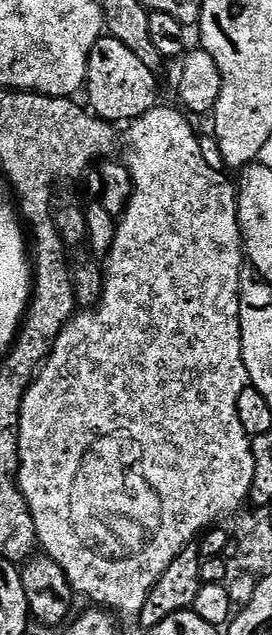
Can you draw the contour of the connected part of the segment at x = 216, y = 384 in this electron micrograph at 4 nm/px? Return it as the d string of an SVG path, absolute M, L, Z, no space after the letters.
M157 106L137 120L130 121L126 128L128 129L127 132L124 132L124 148L126 144L124 163L127 170L130 171L134 189L130 194L130 199L126 201L126 211L122 213L120 223L117 225L115 241L112 242L110 255L104 260L105 280L103 282L102 301L93 311L79 311L74 319L67 324L66 329L56 338L54 349L50 351L45 364L38 369L38 374L34 377L34 383L30 385L30 389L24 394L20 426L18 427L18 489L24 494L26 505L30 508L30 515L34 517L34 529L38 535L38 544L41 551L49 556L51 560L56 561L60 566L60 570L64 570L68 582L74 587L74 591L79 597L87 596L94 603L91 605L101 606L119 617L121 617L120 615L134 616L134 618L141 617L144 602L148 598L148 594L156 586L158 579L164 574L164 570L168 570L168 566L172 566L175 558L186 548L191 547L207 529L222 522L225 516L232 515L242 503L245 505L250 499L250 491L254 481L254 449L252 440L251 437L247 436L244 426L240 426L240 414L238 413L240 394L248 387L248 377L246 367L244 366L244 358L242 357L242 331L240 330L242 265L244 257L242 255L242 231L238 225L238 197L235 185L230 185L229 178L224 173L217 172L202 157L202 148L198 145L198 136L194 133L193 126L185 120L187 117L177 107L174 108Z

